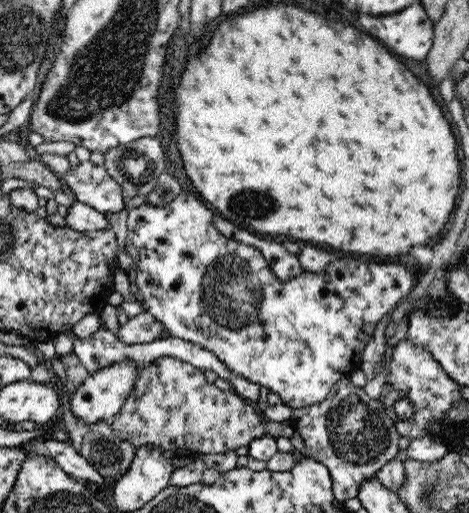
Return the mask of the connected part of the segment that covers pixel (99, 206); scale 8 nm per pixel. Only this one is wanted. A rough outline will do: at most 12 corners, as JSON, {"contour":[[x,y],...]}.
{"contour":[[92,161],[58,175],[99,213],[125,209],[120,185]]}

